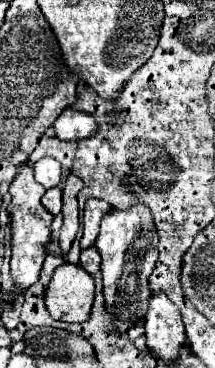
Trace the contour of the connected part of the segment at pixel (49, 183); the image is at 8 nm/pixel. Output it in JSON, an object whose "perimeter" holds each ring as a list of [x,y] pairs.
{"perimeter":[[[41,158],[33,166],[35,180],[45,188],[53,188],[61,182],[61,164],[55,158]]]}

